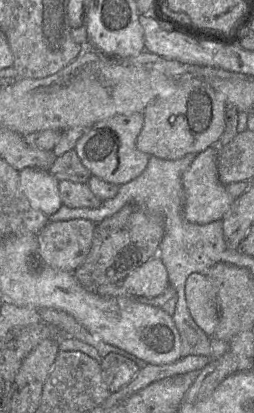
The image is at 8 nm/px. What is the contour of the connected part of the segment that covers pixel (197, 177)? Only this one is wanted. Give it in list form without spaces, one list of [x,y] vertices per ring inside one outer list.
[[[216,144],[195,154],[190,166],[182,175],[183,216],[191,223],[207,224],[212,221],[222,220],[235,200],[218,178],[217,158],[219,149],[220,145]]]

